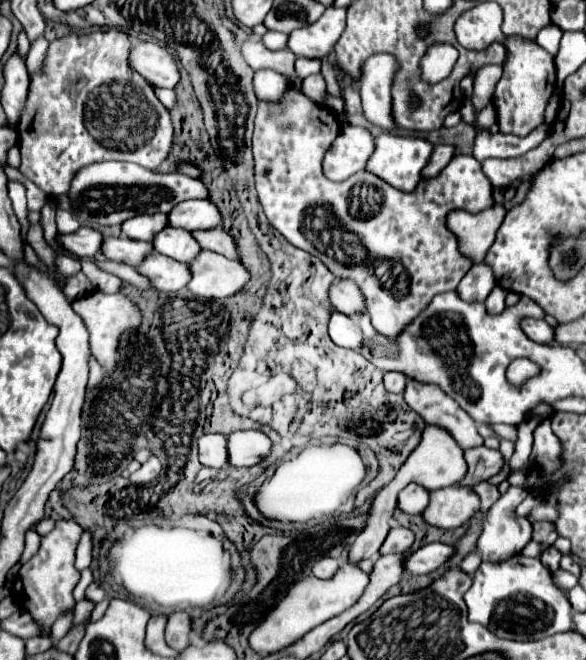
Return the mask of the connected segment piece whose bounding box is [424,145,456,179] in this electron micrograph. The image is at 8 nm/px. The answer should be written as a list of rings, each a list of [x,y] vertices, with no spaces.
[[[436,145],[428,165],[424,167],[424,179],[436,177],[436,173],[440,173],[444,169],[444,165],[448,165],[454,155],[456,155],[456,145]]]

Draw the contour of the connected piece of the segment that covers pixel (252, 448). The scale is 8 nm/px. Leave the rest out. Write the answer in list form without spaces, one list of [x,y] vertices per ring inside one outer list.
[[[258,429],[230,433],[228,435],[230,465],[236,465],[236,467],[258,465],[264,457],[268,457],[272,445],[274,445],[272,439]]]

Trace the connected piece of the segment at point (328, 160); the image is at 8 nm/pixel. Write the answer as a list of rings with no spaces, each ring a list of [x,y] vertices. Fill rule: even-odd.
[[[344,125],[324,157],[324,175],[344,181],[362,171],[374,153],[374,139],[366,127]]]

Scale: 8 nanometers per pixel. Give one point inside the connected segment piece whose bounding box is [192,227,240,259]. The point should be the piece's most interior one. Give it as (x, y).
(218, 240)

